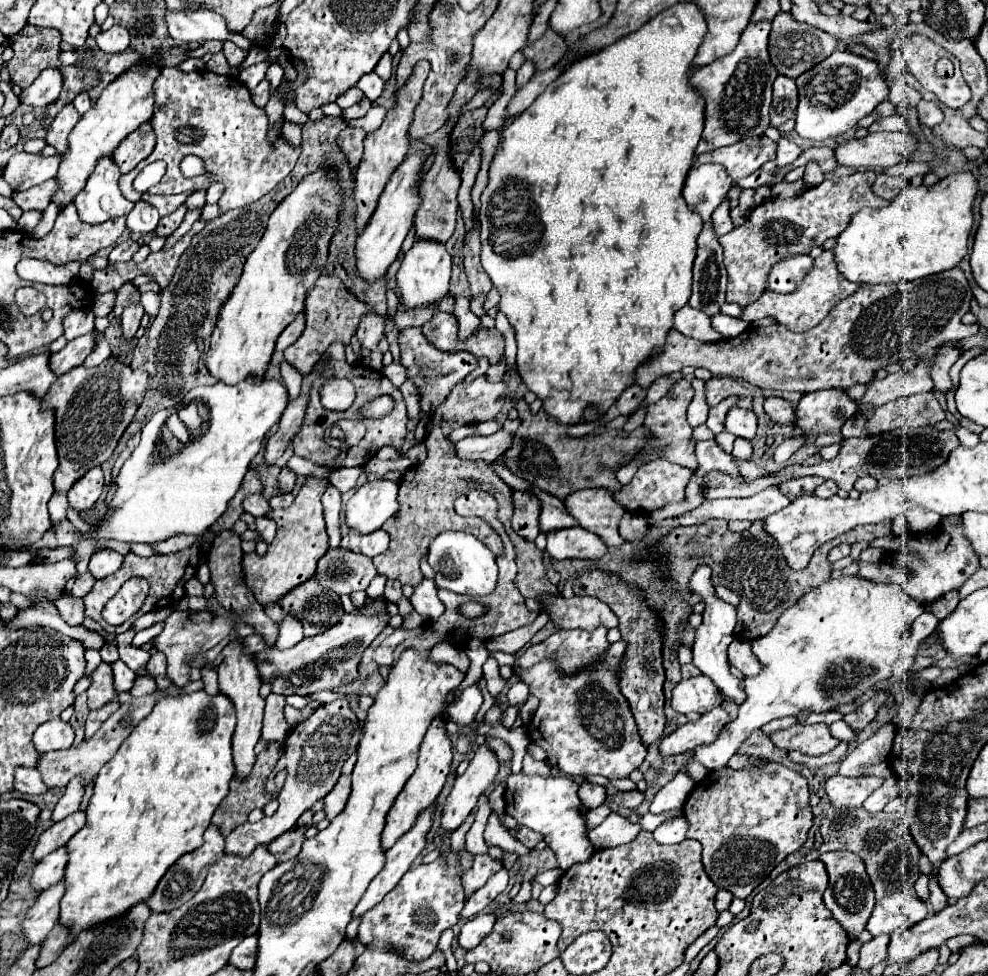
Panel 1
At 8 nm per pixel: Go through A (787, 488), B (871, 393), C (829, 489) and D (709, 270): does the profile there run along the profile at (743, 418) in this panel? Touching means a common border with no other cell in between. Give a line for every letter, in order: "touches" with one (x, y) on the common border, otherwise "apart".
A: apart
B: apart
C: apart
D: apart

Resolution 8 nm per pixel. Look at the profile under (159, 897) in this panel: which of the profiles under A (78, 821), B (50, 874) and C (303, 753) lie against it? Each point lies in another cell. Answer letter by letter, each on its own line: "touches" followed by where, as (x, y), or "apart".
A: apart
B: apart
C: touches (224, 845)

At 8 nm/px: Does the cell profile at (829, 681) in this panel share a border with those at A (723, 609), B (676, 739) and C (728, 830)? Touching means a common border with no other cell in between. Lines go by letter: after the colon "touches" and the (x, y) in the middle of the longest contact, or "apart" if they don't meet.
A: touches (745, 695)
B: touches (714, 740)
C: touches (718, 769)

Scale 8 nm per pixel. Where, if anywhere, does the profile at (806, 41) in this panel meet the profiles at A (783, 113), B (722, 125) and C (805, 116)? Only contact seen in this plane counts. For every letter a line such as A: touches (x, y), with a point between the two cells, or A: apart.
A: touches (787, 76)
B: touches (768, 51)
C: touches (817, 63)

